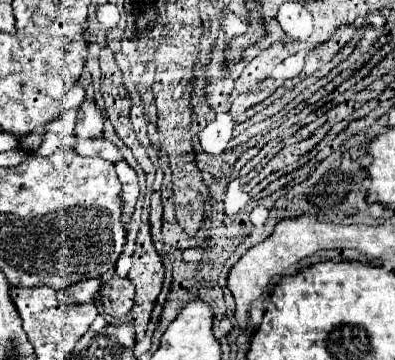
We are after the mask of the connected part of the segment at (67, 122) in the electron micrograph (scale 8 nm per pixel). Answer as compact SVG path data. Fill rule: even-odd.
M77 108L65 112L65 114L59 114L53 122L49 122L49 126L45 126L45 130L49 133L54 133L59 137L61 146L69 146L73 148L75 146L75 140L77 140L75 129L75 118L77 118Z

